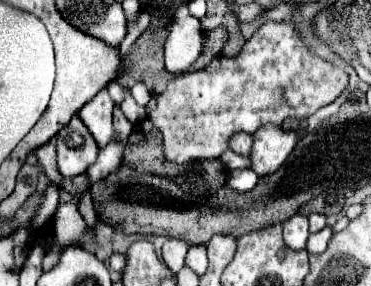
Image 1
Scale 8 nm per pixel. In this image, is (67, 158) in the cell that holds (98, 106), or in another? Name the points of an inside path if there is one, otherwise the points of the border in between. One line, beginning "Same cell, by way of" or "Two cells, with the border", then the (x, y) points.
Two cells, with the border (77, 115), (88, 127), (90, 134), (92, 134), (101, 149)

